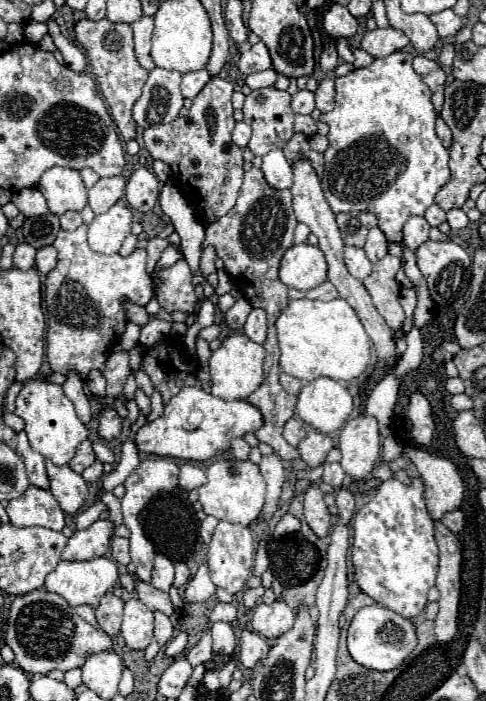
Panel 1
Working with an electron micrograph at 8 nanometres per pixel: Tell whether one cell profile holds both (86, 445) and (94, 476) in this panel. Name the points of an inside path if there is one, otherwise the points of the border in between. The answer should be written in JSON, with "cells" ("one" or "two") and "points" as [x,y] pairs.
{"cells":"two","points":[[82,474],[90,465],[92,465],[92,463],[94,463],[94,461],[97,460]]}

